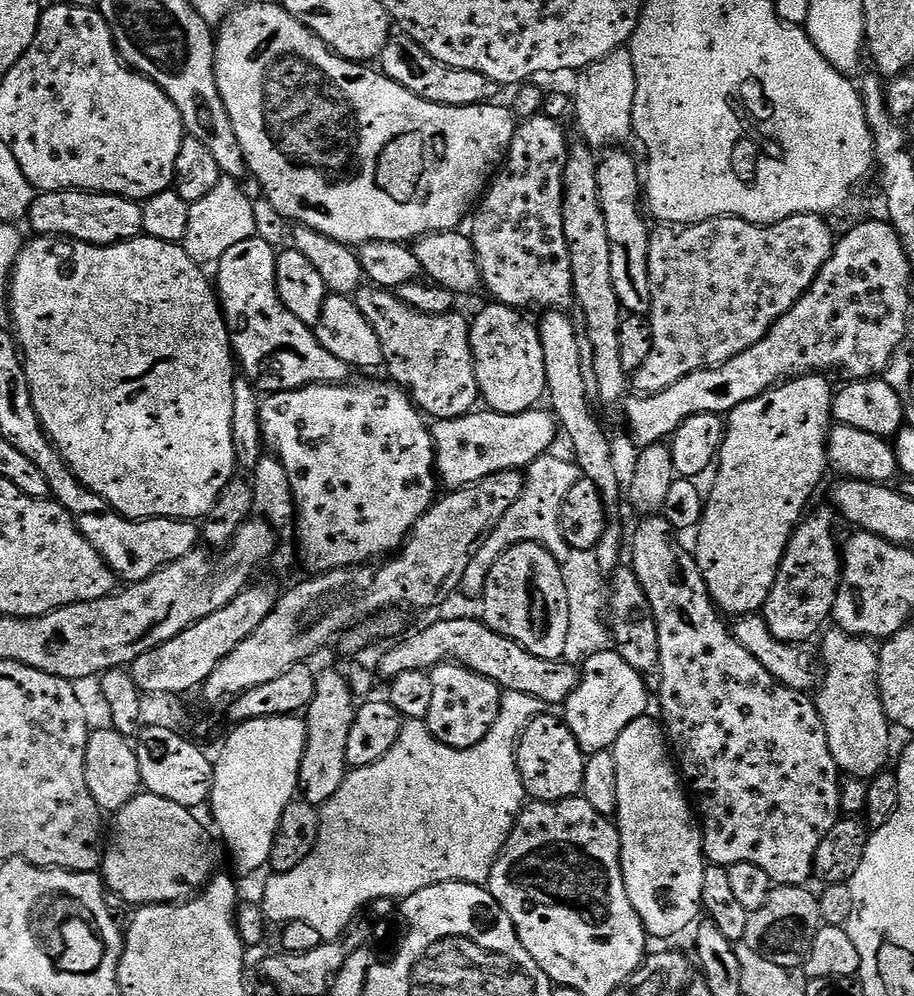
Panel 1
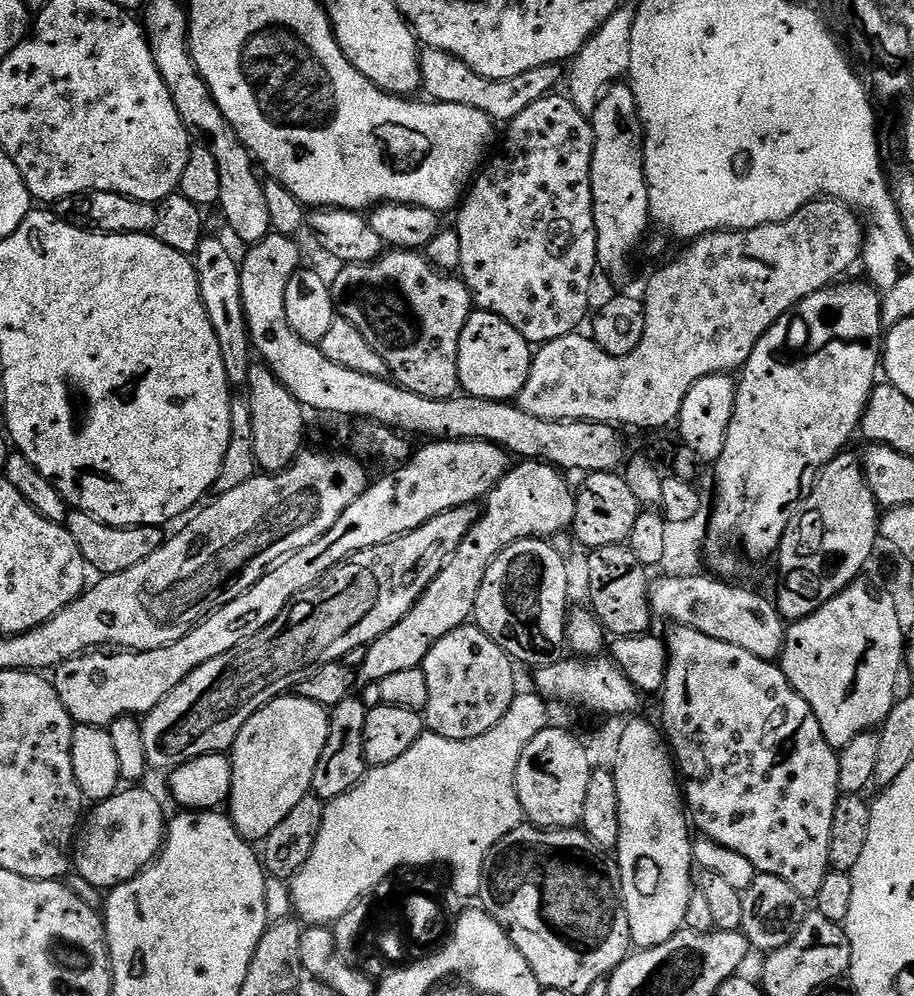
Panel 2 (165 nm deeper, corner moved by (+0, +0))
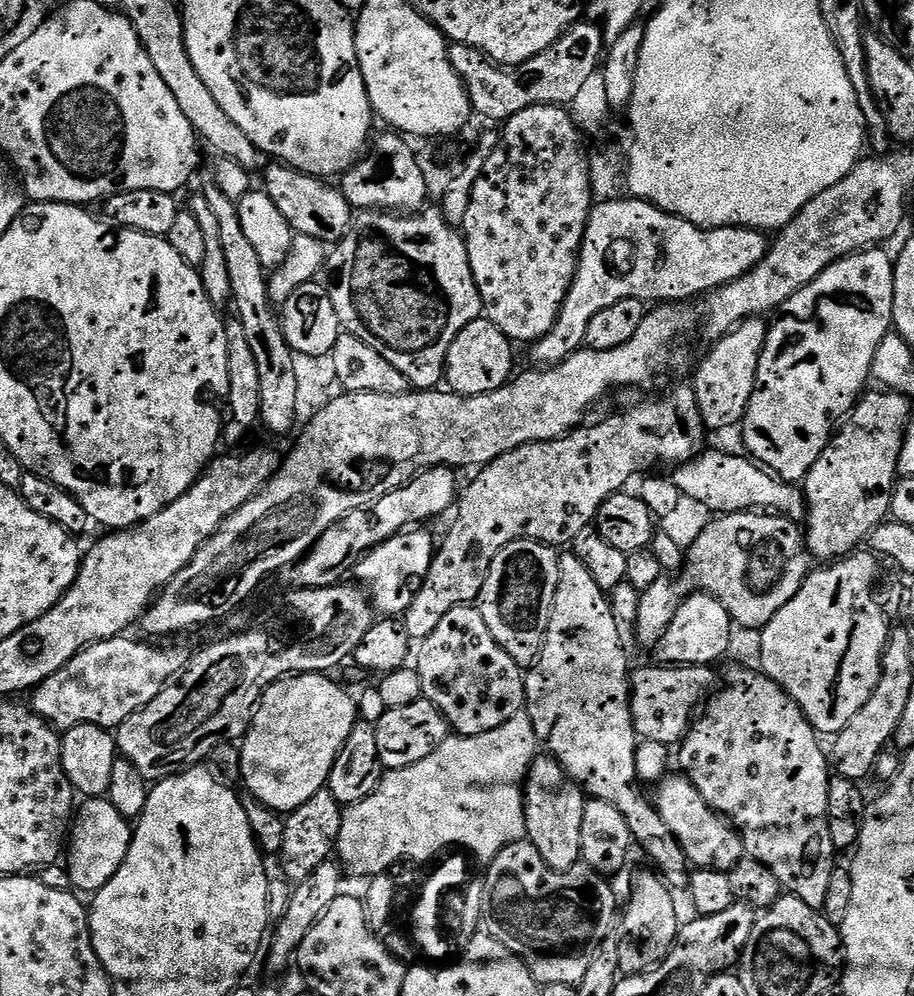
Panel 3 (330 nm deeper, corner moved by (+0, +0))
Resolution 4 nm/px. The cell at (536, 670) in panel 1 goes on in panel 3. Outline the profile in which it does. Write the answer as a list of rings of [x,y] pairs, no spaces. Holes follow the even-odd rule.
[[[662,664],[651,667],[640,668],[637,672],[635,669],[631,673],[632,724],[641,741],[679,745],[691,728],[698,709],[717,687],[718,676],[712,673],[715,671],[711,667],[703,664]]]

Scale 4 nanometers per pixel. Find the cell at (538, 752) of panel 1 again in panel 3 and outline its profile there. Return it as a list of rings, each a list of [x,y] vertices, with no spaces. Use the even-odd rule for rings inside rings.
[[[548,754],[537,755],[528,767],[524,789],[524,817],[526,818],[527,839],[542,854],[548,868],[570,870],[581,863],[582,810],[586,793],[579,784],[572,783],[564,767]]]

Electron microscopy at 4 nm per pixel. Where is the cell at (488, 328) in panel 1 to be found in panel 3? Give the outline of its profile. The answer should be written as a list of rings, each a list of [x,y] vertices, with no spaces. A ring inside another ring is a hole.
[[[481,318],[470,322],[461,330],[458,338],[454,338],[448,351],[444,367],[447,387],[459,396],[477,396],[490,394],[490,390],[498,390],[514,376],[512,348],[513,341],[502,334],[502,330],[498,330],[492,320]]]

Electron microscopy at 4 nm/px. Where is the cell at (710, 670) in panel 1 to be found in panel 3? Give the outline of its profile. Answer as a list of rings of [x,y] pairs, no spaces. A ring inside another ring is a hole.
[[[732,666],[732,669],[725,676],[722,676],[722,687],[703,705],[702,714],[693,719],[691,728],[688,729],[678,748],[678,751],[680,751],[680,764],[684,767],[682,769],[683,775],[696,787],[698,794],[702,794],[702,798],[706,798],[706,802],[714,811],[720,813],[725,820],[739,829],[740,836],[744,840],[745,853],[751,859],[767,864],[768,869],[774,874],[774,878],[778,878],[781,889],[785,893],[802,898],[802,902],[806,902],[806,906],[817,910],[824,907],[826,890],[830,887],[830,878],[838,864],[838,861],[836,861],[838,850],[830,842],[830,822],[828,821],[830,756],[825,745],[824,748],[820,745],[819,739],[821,740],[821,737],[818,735],[815,726],[808,721],[804,711],[797,706],[794,698],[790,698],[790,694],[782,685],[771,680],[769,676],[765,676],[763,671]]]

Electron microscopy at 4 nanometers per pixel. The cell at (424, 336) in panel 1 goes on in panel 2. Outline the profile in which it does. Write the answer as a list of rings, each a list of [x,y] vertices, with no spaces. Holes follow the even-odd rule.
[[[392,250],[369,264],[345,264],[339,270],[341,272],[330,280],[332,302],[339,315],[358,326],[358,334],[382,354],[391,379],[406,391],[426,398],[448,400],[457,395],[461,391],[458,342],[469,314],[474,311],[472,293],[463,279],[441,272],[429,262],[427,255],[416,250]]]

